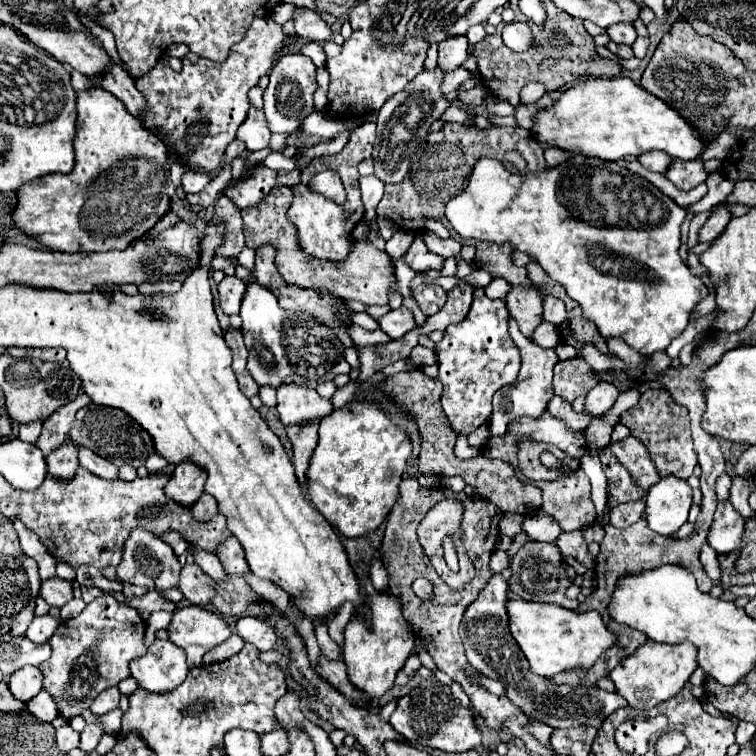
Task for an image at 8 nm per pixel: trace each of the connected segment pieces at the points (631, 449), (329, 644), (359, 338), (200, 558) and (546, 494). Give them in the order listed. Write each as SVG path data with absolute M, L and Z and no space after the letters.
M628 436L622 442L610 442L610 448L612 448L614 456L628 468L628 472L632 472L632 478L642 488L648 490L652 484L656 484L660 480L650 456L648 456L648 450L634 436Z
M314 622L314 632L316 632L316 640L318 640L318 644L320 644L320 650L322 650L322 656L324 658L328 658L328 660L336 660L336 658L340 658L340 648L336 646L336 642L328 636L328 632L326 632L326 622Z
M354 324L348 332L350 332L350 336L354 338L354 342L356 342L358 346L368 346L368 344L386 344L386 342L392 340L392 338L388 338L388 334L382 334L380 328L376 328L374 332L368 332L368 330L364 330L364 328L360 328L360 326Z
M188 548L188 550L194 554L196 564L198 564L208 576L212 576L216 582L226 582L226 580L228 580L226 570L222 568L222 564L220 564L220 560L218 560L216 556L212 556L212 554L208 554L208 552L196 552L196 548Z
M582 468L576 474L554 481L534 481L542 491L541 510L552 516L564 532L590 526L598 514L590 500L590 480Z

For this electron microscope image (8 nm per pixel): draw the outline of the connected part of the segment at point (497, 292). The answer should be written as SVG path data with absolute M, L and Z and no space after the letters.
M494 278L486 288L486 296L492 298L492 300L506 300L506 294L508 294L508 288L510 284L504 280L504 278Z

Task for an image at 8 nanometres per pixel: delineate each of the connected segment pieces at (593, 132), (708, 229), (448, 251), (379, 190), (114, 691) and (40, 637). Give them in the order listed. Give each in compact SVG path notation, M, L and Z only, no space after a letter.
M620 76L620 78L590 78L586 82L580 82L568 88L556 104L552 104L548 110L542 110L536 116L536 124L532 132L536 140L542 140L550 146L558 146L568 152L576 152L584 156L596 156L602 160L622 160L624 156L630 156L630 154L640 156L650 150L662 150L678 160L694 160L694 158L700 158L700 154L718 138L718 134L726 128L726 124L728 120L720 120L712 126L712 130L700 132L696 126L688 124L688 120L684 120L684 116L680 116L664 100L644 90L632 78Z
M716 204L712 208L712 214L708 218L708 222L702 226L700 230L700 242L706 240L714 240L716 236L720 236L724 232L724 228L728 226L728 222L732 220L732 214L728 208L724 208L724 204Z
M424 232L422 238L424 238L424 244L428 246L428 250L442 256L442 258L452 258L452 256L460 254L462 244L454 238L440 238L434 232Z
M374 174L372 176L360 176L360 190L362 190L362 202L366 208L366 218L374 220L376 218L376 204L380 202L380 196L384 194L384 182L378 180Z
M106 688L106 690L100 692L100 696L96 696L96 700L90 704L90 712L96 714L96 716L102 716L102 714L118 708L118 698L120 698L118 688Z
M50 614L36 616L36 618L30 622L30 626L28 626L28 630L26 630L26 636L28 636L32 642L36 642L36 644L48 642L50 636L54 634L54 630L60 626L60 622L62 622L60 618L54 618L54 616L50 616Z

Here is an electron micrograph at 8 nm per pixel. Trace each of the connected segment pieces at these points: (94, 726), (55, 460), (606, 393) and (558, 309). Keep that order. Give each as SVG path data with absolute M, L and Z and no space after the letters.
M92 722L92 724L86 724L84 732L80 734L80 748L86 750L86 752L94 752L94 748L98 746L100 738L102 738L104 730L100 726L100 722Z
M64 444L60 448L56 448L54 452L50 452L46 456L46 464L48 464L48 472L62 482L70 482L76 474L78 462L76 462L76 448L74 444Z
M598 382L592 392L586 394L586 402L584 402L584 410L590 414L590 416L602 416L604 412L608 412L616 398L618 398L618 388L608 384L608 382Z
M544 296L544 312L542 312L542 318L546 322L552 322L552 324L560 324L564 318L566 318L566 308L564 308L564 302L554 298L554 296Z

